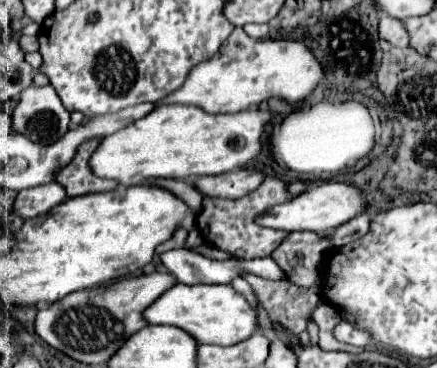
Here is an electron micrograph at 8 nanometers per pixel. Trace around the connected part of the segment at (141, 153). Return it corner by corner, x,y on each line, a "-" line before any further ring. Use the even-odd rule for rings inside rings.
163,104
159,108
155,108
151,114
147,114
145,118
133,122
131,126
107,136
101,146
95,150
95,154
91,156
91,170
101,176
101,178
115,178
119,180
119,184
123,186
133,186
133,184
139,184
141,180
147,180
147,178
189,178
189,176
207,176
207,174
223,174
223,172
231,172
231,170
237,170
237,168
243,168
245,164
257,160
257,156
261,154
261,148
263,148
263,134
265,134
265,128
271,124
271,118
273,114
269,110
245,110
245,112
237,112
237,114
207,114
205,110
199,110
199,106
187,106
187,104

